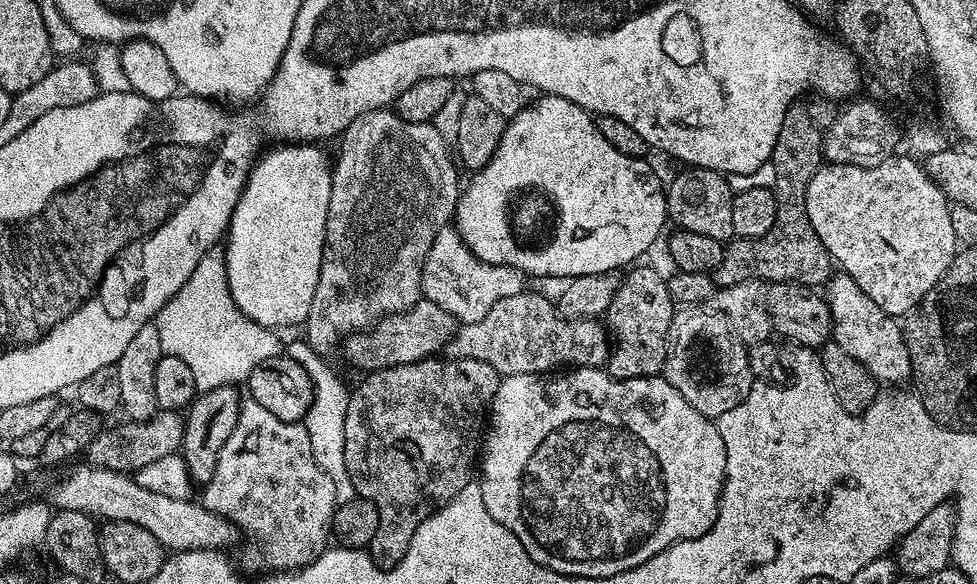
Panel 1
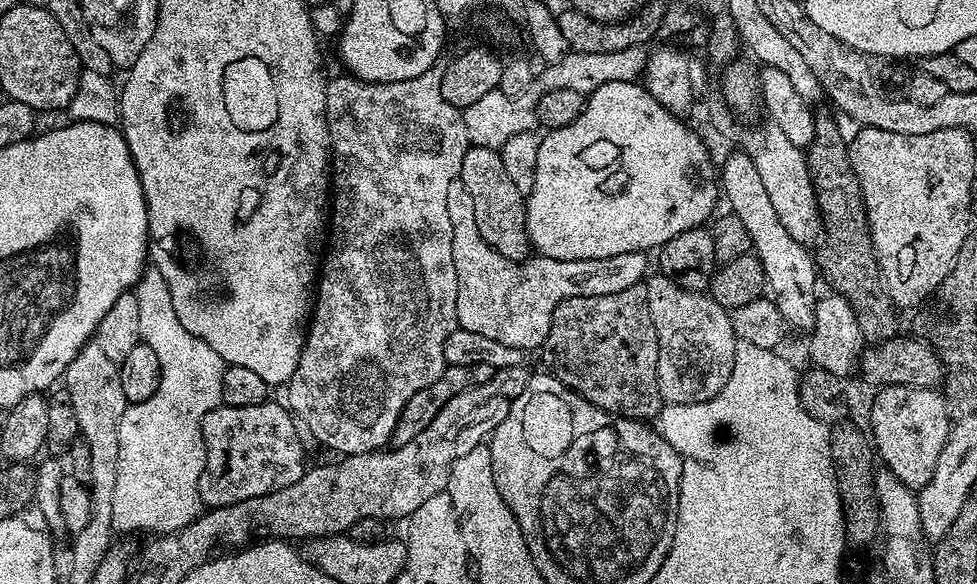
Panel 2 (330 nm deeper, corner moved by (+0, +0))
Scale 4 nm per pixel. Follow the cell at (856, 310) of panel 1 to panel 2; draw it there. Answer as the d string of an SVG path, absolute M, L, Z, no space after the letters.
M890 384L879 389L880 392L872 400L872 409L868 412L868 420L872 423L870 427L870 440L874 445L875 451L885 460L887 471L894 473L898 479L903 482L908 488L913 490L919 490L926 486L926 482L930 482L930 478L934 478L934 466L938 462L938 454L942 454L942 446L946 446L948 441L948 432L951 430L954 423L953 417L950 415L950 409L948 407L948 401L944 399L943 395L936 388L915 388L909 384Z

